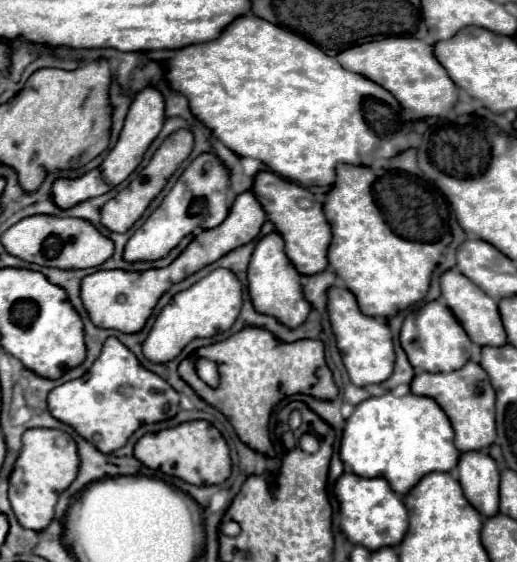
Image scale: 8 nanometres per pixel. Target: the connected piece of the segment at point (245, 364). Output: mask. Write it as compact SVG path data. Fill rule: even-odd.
M244 327L242 331L230 335L224 341L218 341L214 345L198 349L196 355L192 355L192 357L188 357L188 359L184 359L180 363L178 373L204 401L208 401L210 405L214 405L216 409L220 409L228 417L228 421L236 429L238 437L248 447L252 447L254 451L264 453L264 455L274 455L274 453L268 453L268 451L272 451L270 435L268 435L268 419L270 419L272 407L280 399L284 399L286 395L294 395L294 393L310 393L316 399L334 399L338 395L338 387L336 387L336 383L332 379L332 373L330 373L330 369L326 365L326 359L324 359L324 343L320 339L300 339L296 343L284 343L284 341L278 341L264 327ZM198 357L206 357L206 359L210 359L210 361L214 361L218 365L220 383L218 383L216 389L208 387L198 377L198 373L196 373L196 359Z

